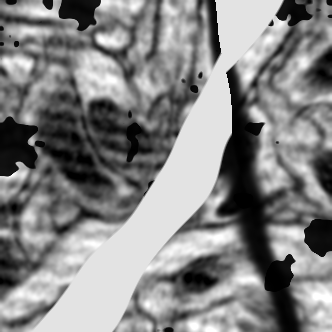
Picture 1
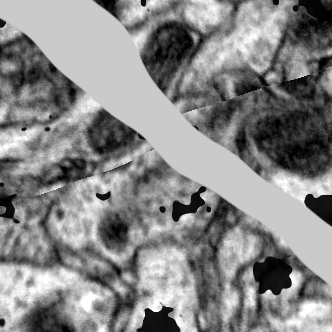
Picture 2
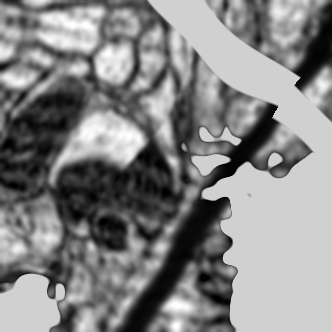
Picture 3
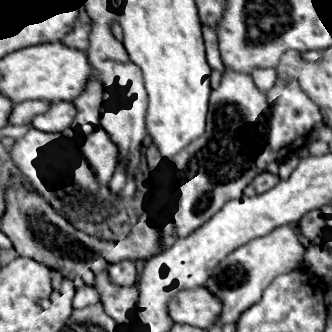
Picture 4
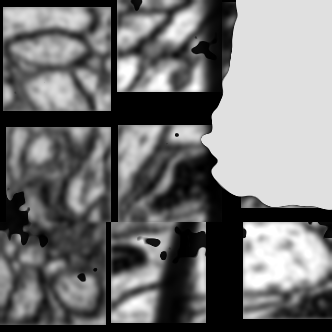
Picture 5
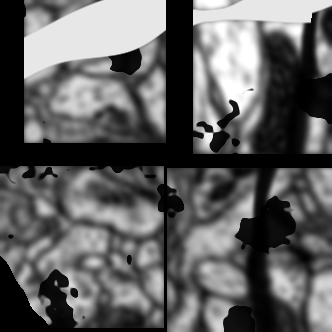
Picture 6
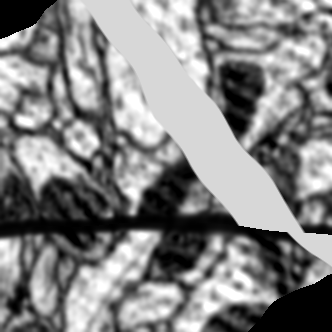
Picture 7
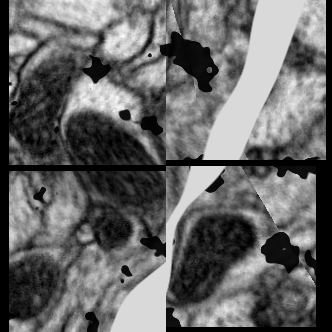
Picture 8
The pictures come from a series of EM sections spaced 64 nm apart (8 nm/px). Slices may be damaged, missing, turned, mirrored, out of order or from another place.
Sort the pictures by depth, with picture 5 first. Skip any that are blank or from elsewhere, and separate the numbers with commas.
5, 6, 4, 1, 7, 2, 8, 3

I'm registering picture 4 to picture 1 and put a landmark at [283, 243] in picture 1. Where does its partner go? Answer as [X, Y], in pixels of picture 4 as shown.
[325, 173]

